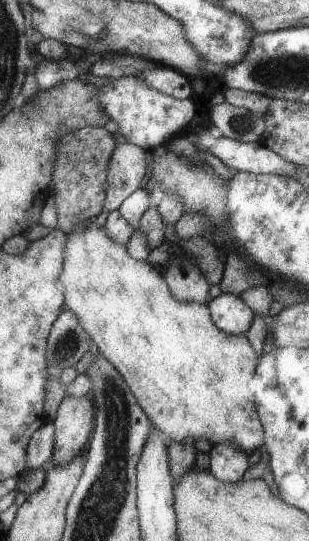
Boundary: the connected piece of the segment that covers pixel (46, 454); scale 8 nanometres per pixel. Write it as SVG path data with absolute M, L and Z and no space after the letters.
M49 420L47 424L40 427L39 430L32 435L31 442L28 444L28 466L26 472L34 472L39 468L45 467L45 464L52 459L55 444L56 426L53 420Z

